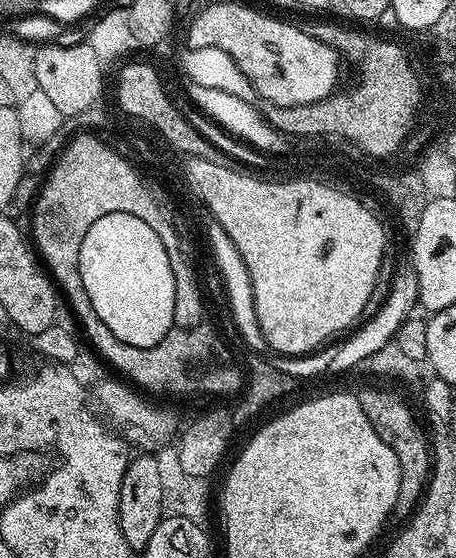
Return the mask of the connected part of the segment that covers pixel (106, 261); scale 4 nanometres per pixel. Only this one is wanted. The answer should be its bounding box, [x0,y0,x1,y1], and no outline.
[80,212,176,348]

